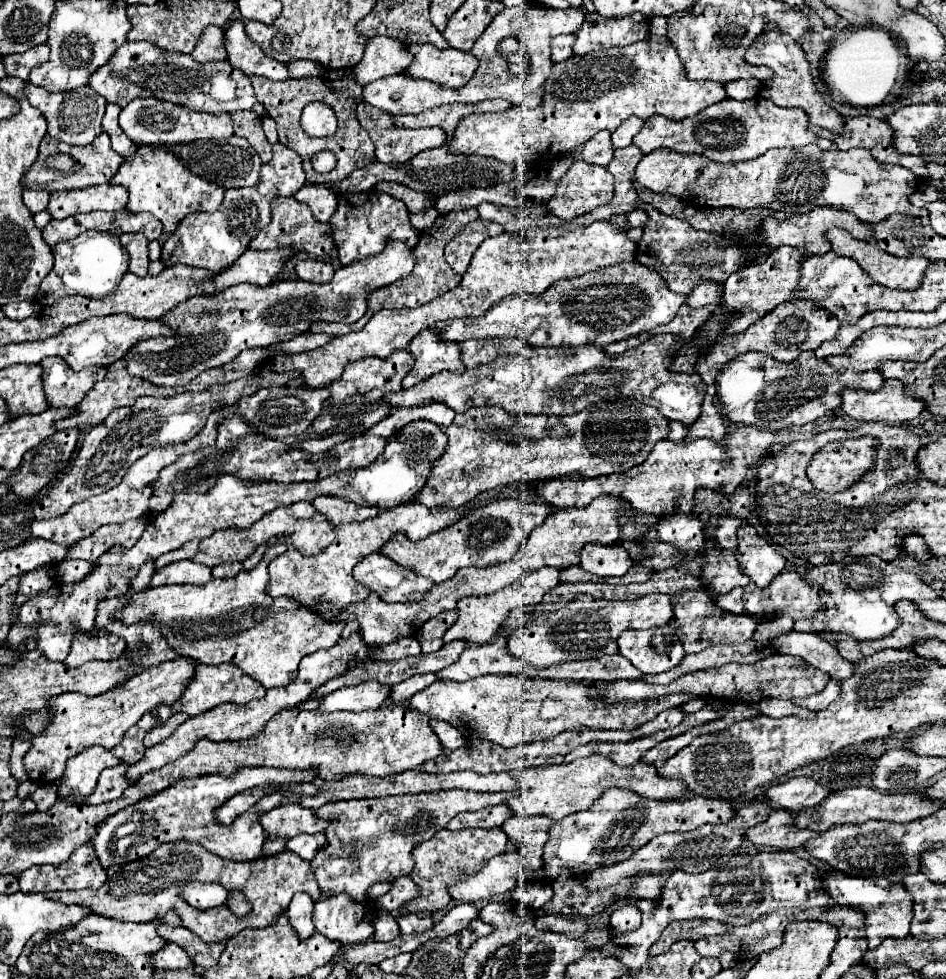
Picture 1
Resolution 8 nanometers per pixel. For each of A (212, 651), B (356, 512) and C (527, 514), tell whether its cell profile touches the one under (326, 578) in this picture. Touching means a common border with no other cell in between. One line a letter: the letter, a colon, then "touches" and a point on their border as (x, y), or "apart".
A: touches (292, 598)
B: touches (358, 520)
C: touches (425, 537)

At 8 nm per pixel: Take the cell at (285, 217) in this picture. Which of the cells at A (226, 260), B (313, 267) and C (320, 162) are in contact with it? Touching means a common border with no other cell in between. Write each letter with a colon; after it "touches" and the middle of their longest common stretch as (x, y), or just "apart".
A: touches (270, 217)
B: touches (316, 257)
C: apart

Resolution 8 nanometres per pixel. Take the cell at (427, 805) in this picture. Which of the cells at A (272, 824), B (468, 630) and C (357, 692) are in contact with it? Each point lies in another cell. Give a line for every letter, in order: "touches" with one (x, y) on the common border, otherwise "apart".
A: touches (321, 819)
B: apart
C: apart

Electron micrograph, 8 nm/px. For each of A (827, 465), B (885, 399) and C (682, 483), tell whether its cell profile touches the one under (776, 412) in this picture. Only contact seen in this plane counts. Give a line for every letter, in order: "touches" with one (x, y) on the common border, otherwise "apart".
A: apart
B: touches (858, 389)
C: touches (758, 428)

